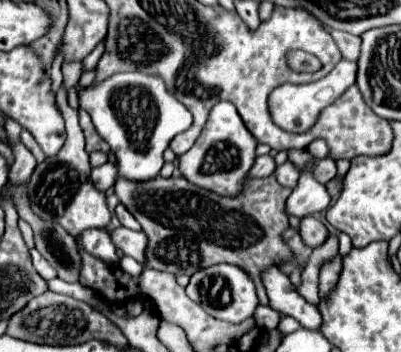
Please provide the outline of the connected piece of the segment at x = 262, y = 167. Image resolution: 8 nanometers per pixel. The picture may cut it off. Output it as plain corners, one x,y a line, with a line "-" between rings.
262,155
256,159
252,171
250,171
250,177
266,177
266,175
272,175
276,169
276,163
270,155

